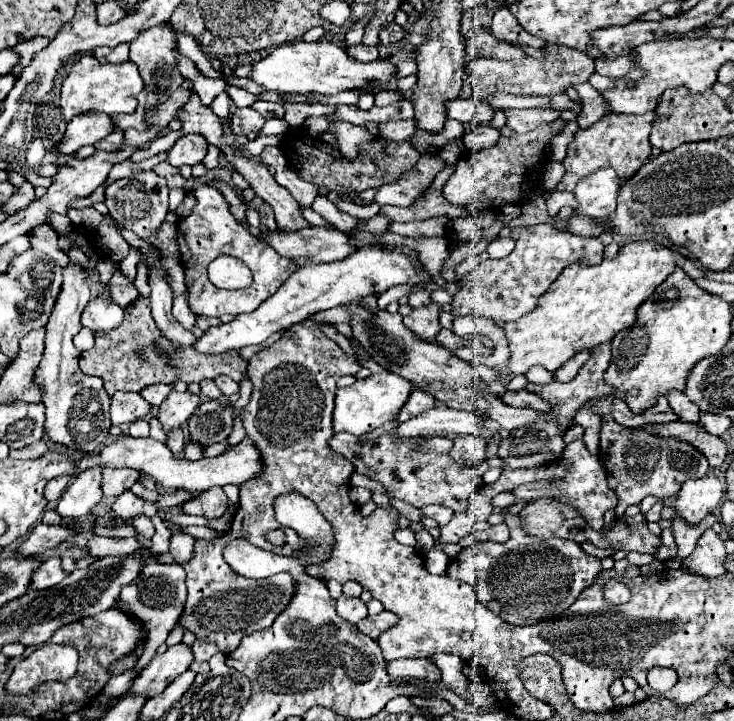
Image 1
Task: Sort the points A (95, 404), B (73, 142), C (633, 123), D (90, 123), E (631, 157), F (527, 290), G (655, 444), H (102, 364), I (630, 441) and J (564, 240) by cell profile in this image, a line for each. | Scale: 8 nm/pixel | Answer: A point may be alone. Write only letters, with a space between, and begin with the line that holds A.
A
B D
C E
F J
G I
H

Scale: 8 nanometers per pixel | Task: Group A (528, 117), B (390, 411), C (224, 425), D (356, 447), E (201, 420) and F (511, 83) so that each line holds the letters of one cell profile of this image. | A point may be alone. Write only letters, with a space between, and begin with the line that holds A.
A
B
C E
D
F

